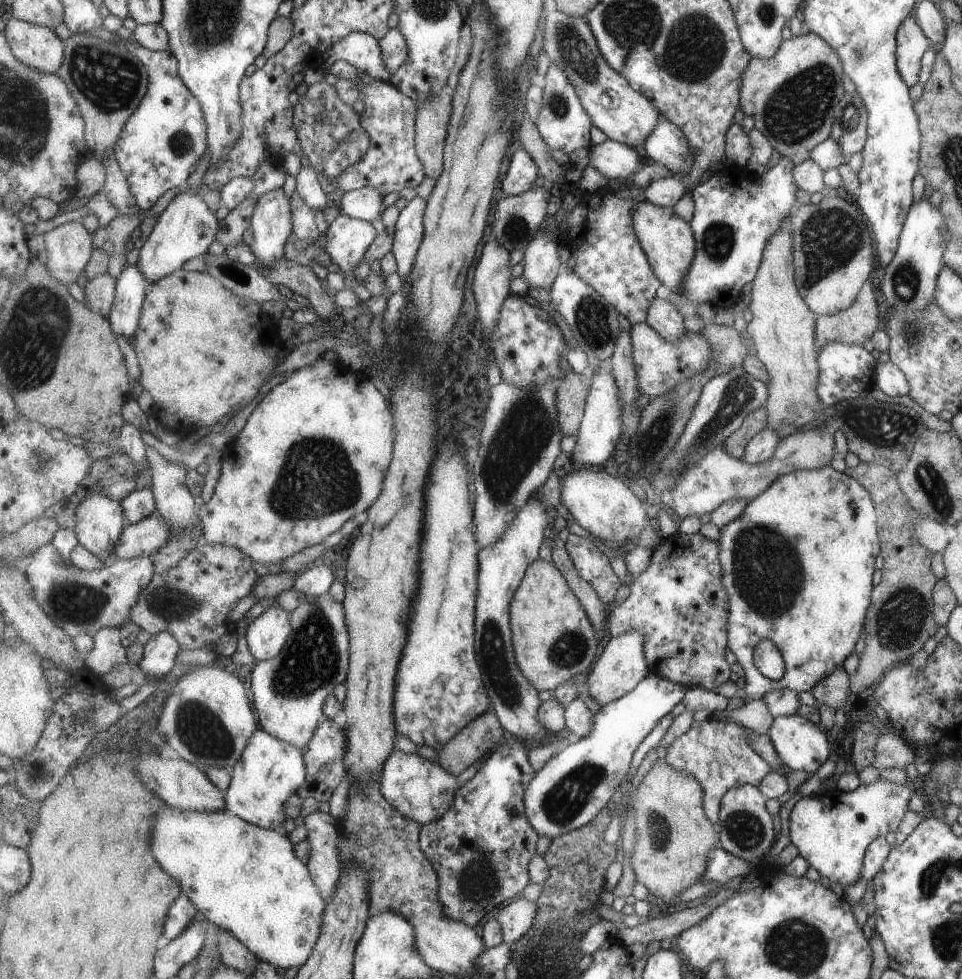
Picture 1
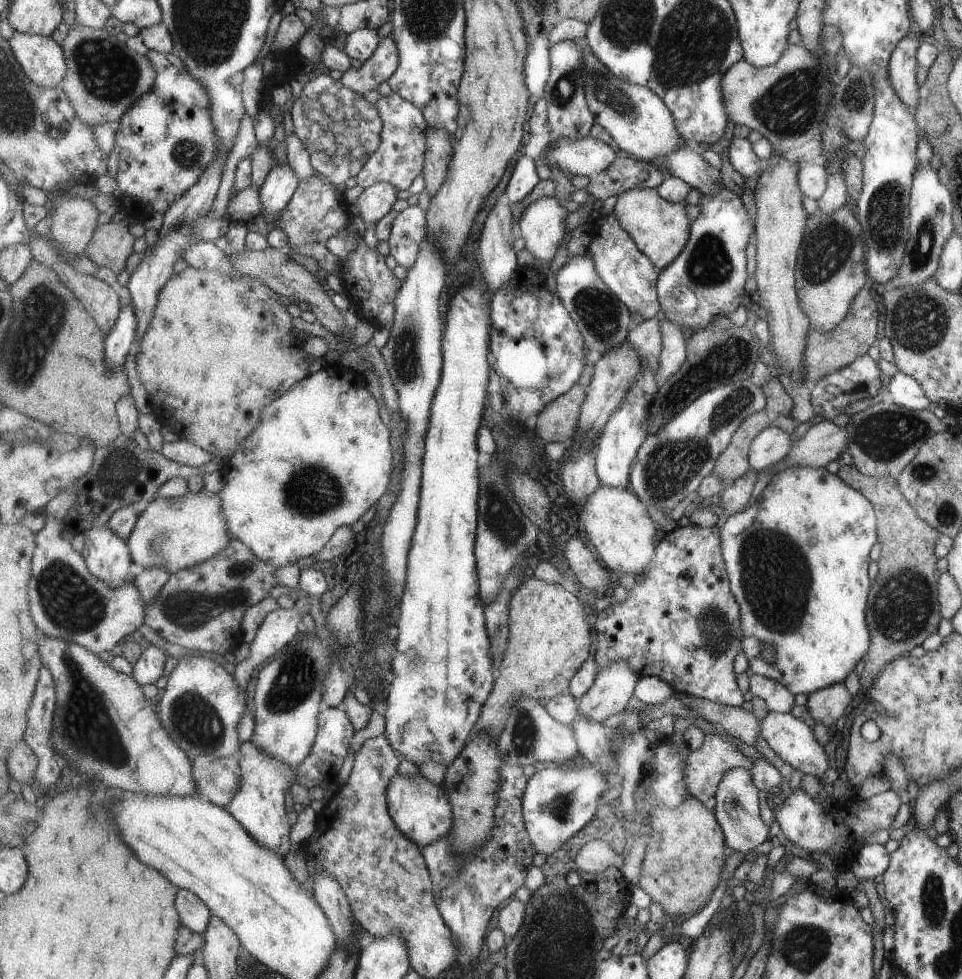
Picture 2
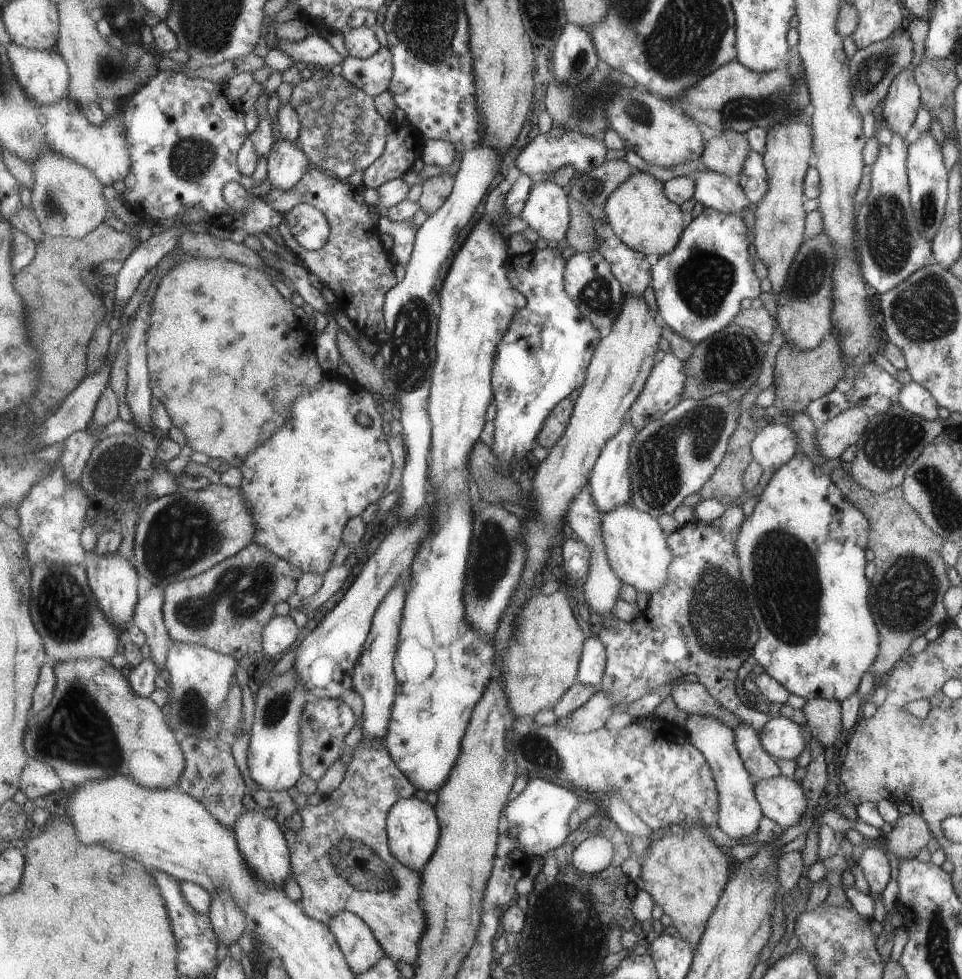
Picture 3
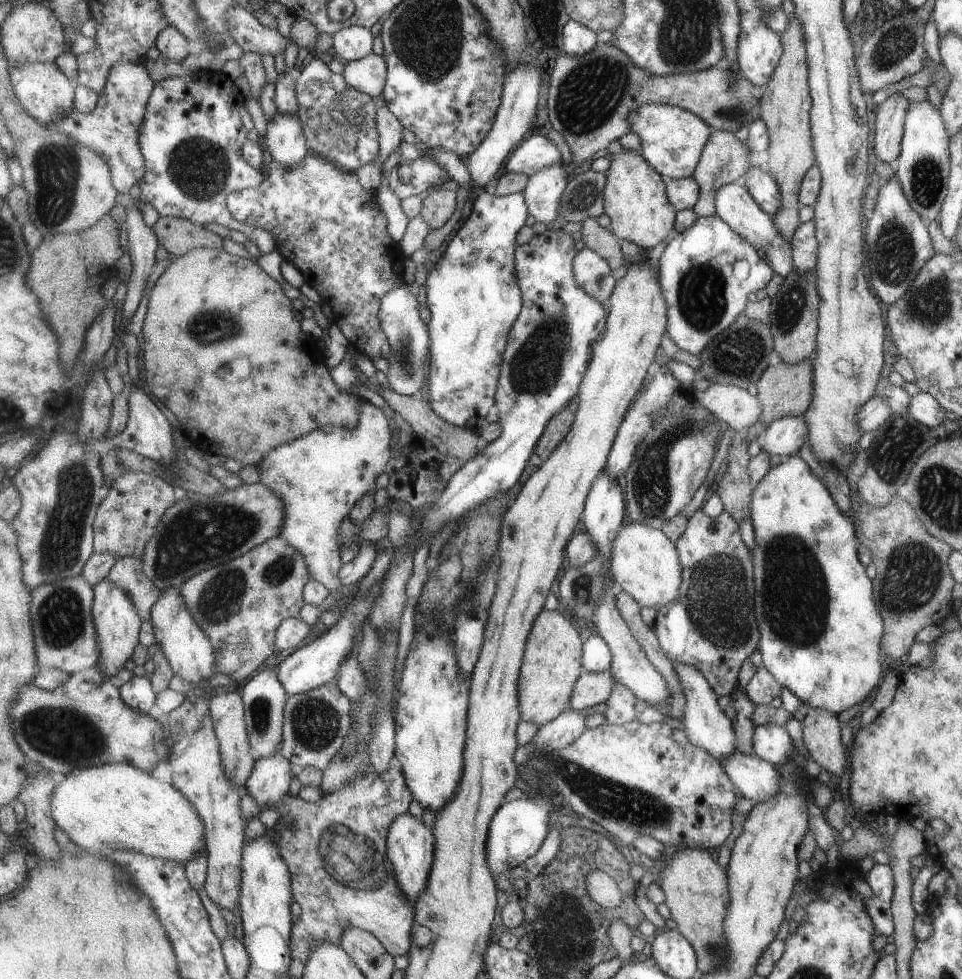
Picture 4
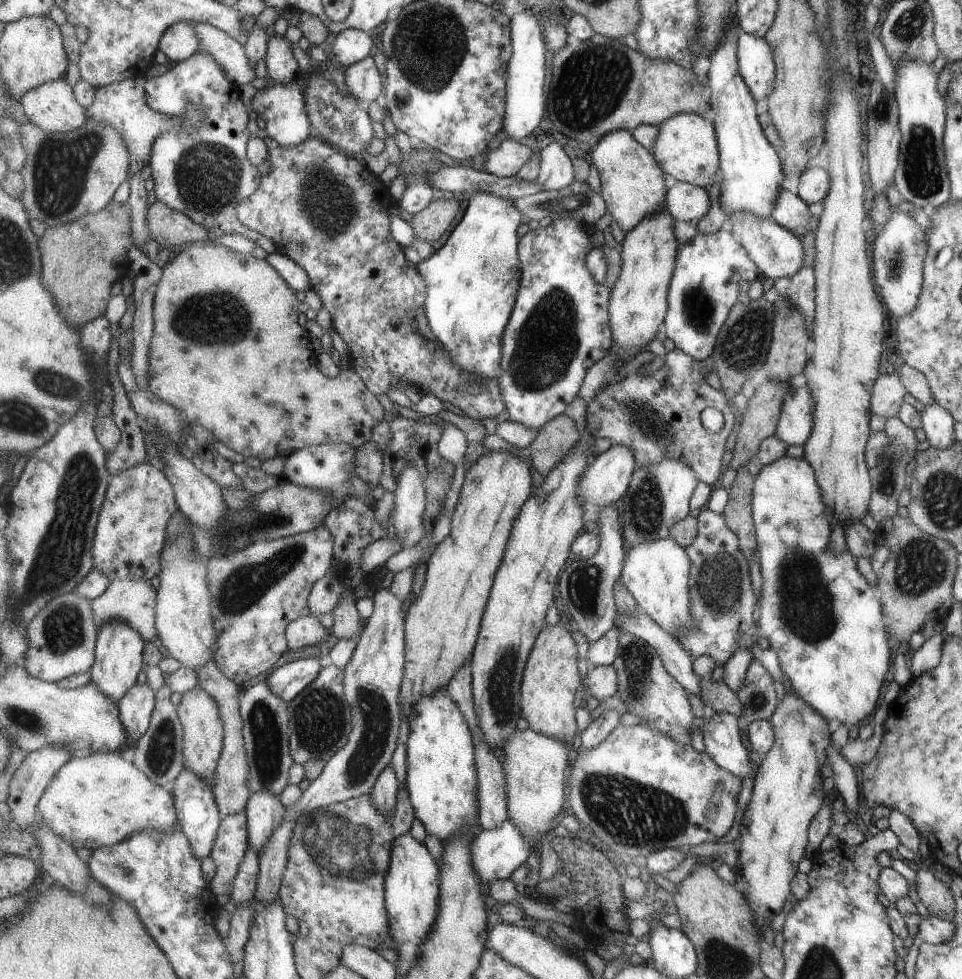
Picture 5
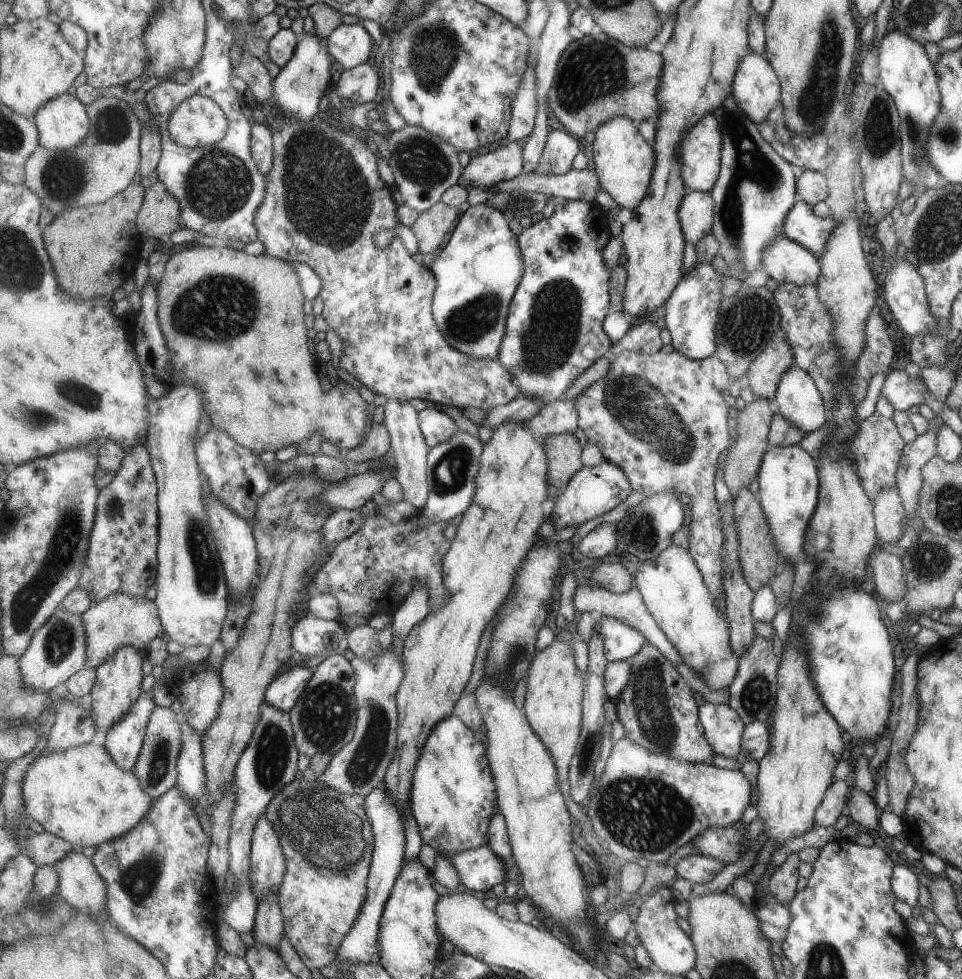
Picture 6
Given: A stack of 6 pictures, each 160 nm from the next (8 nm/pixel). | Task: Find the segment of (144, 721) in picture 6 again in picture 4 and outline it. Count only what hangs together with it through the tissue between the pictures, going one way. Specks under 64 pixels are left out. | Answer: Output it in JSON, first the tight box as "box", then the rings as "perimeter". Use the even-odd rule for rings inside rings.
{"box":[120,676,158,714],"perimeter":[[[133,676],[126,683],[120,684],[123,700],[129,708],[141,714],[151,714],[155,708],[158,697],[152,685],[152,679]]]}

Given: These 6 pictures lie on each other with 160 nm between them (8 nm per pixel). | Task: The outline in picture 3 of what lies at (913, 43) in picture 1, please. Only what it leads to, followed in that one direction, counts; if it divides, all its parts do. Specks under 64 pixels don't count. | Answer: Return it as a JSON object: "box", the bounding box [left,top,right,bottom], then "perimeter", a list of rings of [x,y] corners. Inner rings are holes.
{"box":[875,69,920,139],"perimeter":[[[912,69],[902,70],[891,82],[875,116],[904,139],[920,107],[920,90]]]}

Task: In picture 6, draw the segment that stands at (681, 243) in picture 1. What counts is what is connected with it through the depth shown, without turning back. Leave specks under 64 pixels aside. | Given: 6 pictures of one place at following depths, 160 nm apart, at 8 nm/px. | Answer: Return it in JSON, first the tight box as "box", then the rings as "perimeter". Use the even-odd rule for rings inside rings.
{"box":[592,116,656,217],"perimeter":[[[614,116],[603,123],[595,132],[592,143],[592,156],[595,171],[600,176],[601,184],[621,206],[623,217],[633,213],[636,206],[648,195],[653,178],[656,152],[654,146],[644,137],[639,124],[628,116]]]}

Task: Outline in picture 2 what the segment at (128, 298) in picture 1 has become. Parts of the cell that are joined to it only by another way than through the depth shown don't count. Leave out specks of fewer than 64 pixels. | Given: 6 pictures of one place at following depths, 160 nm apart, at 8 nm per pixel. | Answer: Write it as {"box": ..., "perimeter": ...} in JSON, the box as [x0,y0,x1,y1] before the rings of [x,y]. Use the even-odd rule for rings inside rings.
{"box":[105,302,138,369],"perimeter":[[[132,302],[122,308],[113,330],[106,336],[105,362],[110,369],[125,366],[125,360],[134,349],[138,320]]]}

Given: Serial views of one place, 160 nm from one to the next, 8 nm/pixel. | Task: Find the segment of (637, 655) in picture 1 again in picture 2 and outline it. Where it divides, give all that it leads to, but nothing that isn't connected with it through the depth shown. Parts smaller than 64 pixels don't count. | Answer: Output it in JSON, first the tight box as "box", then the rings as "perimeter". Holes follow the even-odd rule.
{"box":[579,659,640,723],"perimeter":[[[619,659],[609,664],[579,700],[580,714],[591,722],[602,723],[617,712],[623,713],[634,696],[640,678],[626,660]]]}

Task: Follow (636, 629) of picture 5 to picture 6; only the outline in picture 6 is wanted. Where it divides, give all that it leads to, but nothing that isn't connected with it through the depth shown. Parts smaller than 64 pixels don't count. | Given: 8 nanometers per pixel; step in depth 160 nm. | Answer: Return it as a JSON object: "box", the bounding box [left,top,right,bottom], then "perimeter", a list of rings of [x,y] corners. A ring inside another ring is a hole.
{"box":[573,580,683,666],"perimeter":[[[585,580],[581,586],[576,589],[573,595],[573,604],[581,613],[584,612],[598,612],[603,616],[613,617],[622,620],[625,624],[629,626],[634,626],[638,628],[638,631],[643,632],[643,634],[650,640],[651,645],[655,645],[657,648],[664,652],[664,655],[677,666],[683,657],[679,652],[679,649],[669,640],[669,637],[661,630],[660,624],[657,624],[655,617],[651,614],[647,603],[644,601],[641,591],[637,587],[633,587],[629,592],[626,593],[614,593],[608,591],[605,587],[591,586],[590,582]]]}

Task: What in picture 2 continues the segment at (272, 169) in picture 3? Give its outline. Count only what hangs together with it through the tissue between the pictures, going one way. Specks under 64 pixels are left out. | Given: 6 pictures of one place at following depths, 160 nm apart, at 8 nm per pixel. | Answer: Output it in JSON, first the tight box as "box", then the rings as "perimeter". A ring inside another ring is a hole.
{"box":[259,162,300,225],"perimeter":[[[289,162],[276,164],[263,186],[259,188],[261,211],[266,212],[260,212],[260,214],[263,217],[266,214],[275,216],[273,222],[276,225],[280,214],[285,210],[300,184],[299,175],[292,169]]]}

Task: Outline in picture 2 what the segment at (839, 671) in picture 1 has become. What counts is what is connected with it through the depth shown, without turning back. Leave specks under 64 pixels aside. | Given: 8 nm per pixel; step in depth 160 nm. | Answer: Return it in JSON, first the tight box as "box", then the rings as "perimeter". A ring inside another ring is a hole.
{"box":[804,682,851,728],"perimeter":[[[843,682],[835,683],[823,687],[820,691],[812,692],[807,696],[804,706],[815,722],[824,724],[828,728],[843,716],[851,697]]]}

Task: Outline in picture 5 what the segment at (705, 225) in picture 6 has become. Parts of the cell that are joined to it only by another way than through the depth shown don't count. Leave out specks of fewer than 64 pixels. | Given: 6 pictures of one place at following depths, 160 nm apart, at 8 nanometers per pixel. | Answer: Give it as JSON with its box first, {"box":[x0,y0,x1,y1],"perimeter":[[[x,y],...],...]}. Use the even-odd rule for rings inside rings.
{"box":[666,181,711,224],"perimeter":[[[676,181],[668,189],[666,208],[678,221],[699,224],[711,208],[709,192],[705,187]]]}

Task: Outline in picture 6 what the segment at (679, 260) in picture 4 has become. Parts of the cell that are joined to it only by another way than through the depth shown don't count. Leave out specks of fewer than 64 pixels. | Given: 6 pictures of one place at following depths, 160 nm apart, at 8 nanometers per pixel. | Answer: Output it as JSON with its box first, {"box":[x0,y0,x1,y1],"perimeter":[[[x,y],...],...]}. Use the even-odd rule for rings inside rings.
{"box":[666,260,721,359],"perimeter":[[[698,260],[698,265],[684,275],[678,287],[666,302],[666,328],[672,337],[674,350],[681,351],[692,359],[704,359],[713,356],[718,347],[718,324],[721,312],[721,277],[713,268],[711,261]]]}

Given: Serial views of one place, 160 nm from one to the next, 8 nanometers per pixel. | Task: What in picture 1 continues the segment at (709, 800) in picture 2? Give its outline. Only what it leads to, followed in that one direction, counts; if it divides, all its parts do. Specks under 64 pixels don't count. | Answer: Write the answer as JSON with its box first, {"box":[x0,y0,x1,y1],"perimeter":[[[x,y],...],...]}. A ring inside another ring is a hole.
{"box":[664,718,770,822],"perimeter":[[[707,718],[696,722],[689,732],[676,738],[666,751],[664,759],[679,772],[695,775],[704,788],[704,805],[713,822],[720,820],[723,795],[734,786],[750,785],[760,787],[763,778],[770,771],[765,759],[753,750],[747,738],[748,729],[737,722],[725,719]]]}

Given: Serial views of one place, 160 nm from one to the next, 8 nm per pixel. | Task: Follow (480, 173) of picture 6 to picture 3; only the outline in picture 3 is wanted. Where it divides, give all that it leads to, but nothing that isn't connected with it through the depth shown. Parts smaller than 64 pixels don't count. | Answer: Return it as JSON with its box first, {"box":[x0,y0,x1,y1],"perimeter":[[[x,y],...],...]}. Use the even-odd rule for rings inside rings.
{"box":[516,131,607,178],"perimeter":[[[557,131],[538,134],[527,144],[516,158],[516,166],[531,178],[547,177],[567,165],[575,165],[577,172],[585,174],[607,160],[607,147],[604,141],[585,136],[579,131]]]}

